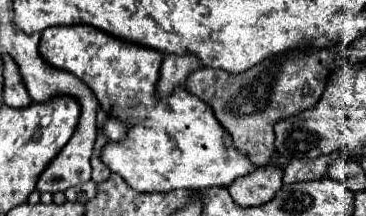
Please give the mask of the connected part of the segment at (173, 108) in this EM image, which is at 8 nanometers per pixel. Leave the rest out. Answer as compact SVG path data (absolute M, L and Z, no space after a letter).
M87 24L51 26L43 30L39 52L45 58L45 62L49 62L51 66L67 70L75 74L79 80L83 80L93 90L99 104L103 108L111 108L109 110L111 116L117 116L129 122L131 130L127 138L121 142L105 144L101 152L101 160L111 168L111 172L119 174L133 190L171 192L179 188L187 188L187 190L207 190L215 186L227 188L237 176L245 176L255 168L253 162L247 158L247 154L237 152L231 140L231 134L225 130L225 126L217 120L215 112L201 98L179 88L169 98L155 100L155 86L159 80L159 68L163 62L161 52L153 48L145 48L135 42L125 42L107 32L99 32L97 28L87 26Z

